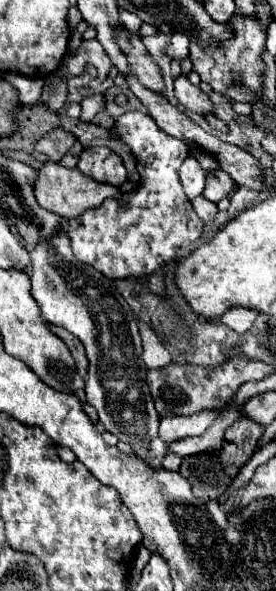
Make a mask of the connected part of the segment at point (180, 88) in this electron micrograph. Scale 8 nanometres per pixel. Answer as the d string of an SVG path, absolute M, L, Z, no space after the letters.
M185 74L175 78L175 96L185 108L189 108L189 110L193 110L193 112L197 112L201 116L211 112L209 96L203 94L199 90L199 86L193 86Z

